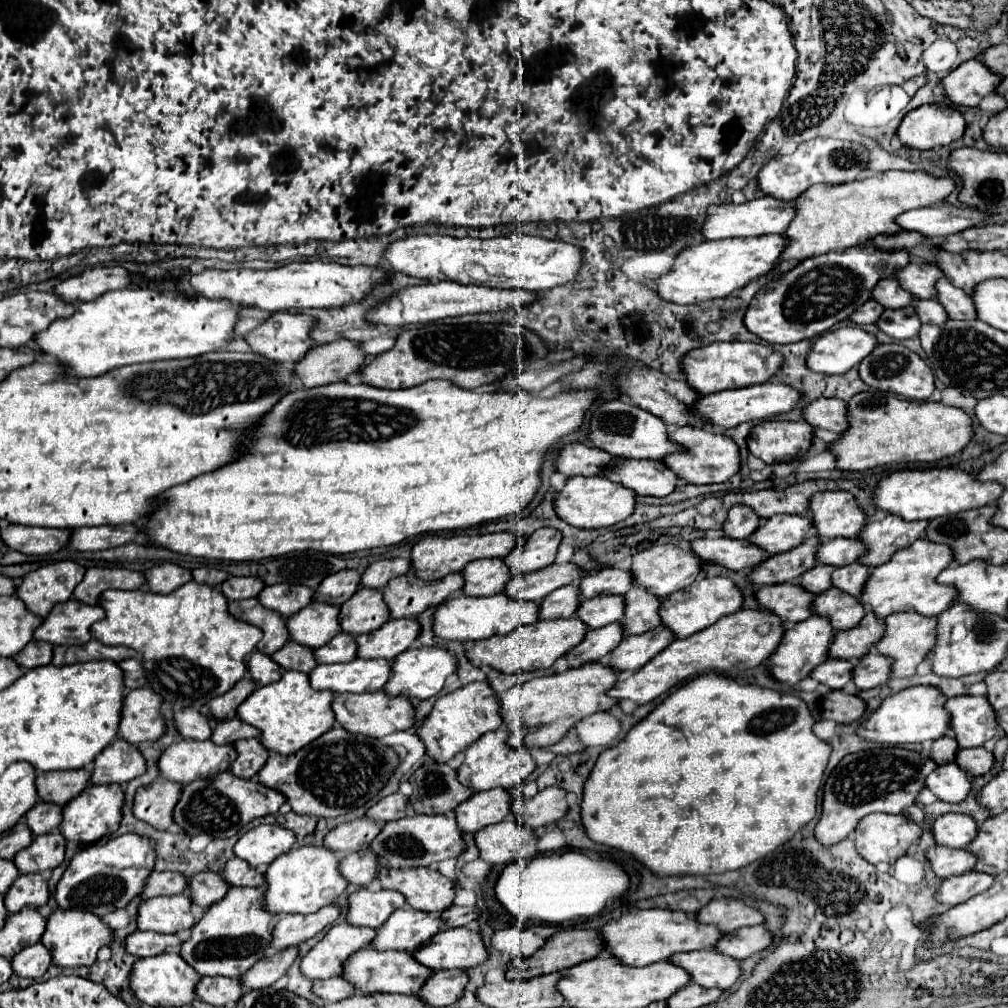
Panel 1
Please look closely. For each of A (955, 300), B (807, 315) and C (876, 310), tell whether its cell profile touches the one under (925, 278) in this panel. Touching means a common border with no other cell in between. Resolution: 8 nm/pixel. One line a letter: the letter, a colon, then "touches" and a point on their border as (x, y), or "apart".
A: touches (934, 285)
B: touches (900, 267)
C: apart

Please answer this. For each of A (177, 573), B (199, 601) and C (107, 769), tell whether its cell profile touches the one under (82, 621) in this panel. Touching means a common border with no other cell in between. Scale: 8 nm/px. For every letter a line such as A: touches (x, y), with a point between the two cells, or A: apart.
A: apart
B: touches (98, 620)
C: apart

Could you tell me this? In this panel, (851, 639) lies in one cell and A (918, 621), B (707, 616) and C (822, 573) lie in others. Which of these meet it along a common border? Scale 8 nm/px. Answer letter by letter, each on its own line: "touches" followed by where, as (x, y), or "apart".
A: touches (882, 636)
B: apart
C: apart

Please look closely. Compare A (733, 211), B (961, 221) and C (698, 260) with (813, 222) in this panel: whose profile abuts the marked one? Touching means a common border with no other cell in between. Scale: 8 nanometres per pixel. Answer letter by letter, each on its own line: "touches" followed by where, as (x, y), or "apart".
A: touches (791, 219)
B: touches (913, 208)
C: touches (785, 245)

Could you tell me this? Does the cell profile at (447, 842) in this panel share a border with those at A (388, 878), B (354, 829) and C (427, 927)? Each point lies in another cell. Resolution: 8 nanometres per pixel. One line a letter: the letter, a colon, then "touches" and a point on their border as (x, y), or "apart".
A: touches (404, 868)
B: touches (376, 836)
C: apart

